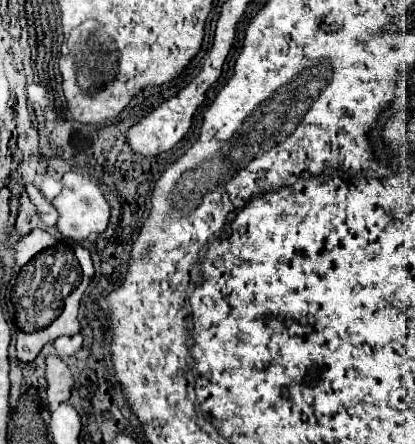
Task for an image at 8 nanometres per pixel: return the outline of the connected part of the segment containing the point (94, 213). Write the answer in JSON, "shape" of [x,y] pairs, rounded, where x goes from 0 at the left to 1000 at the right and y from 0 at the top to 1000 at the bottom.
{"shape":[[[169,385],[149,399],[149,430],[140,444],[125,448],[130,471],[140,475],[140,498],[135,516],[154,538],[173,543],[202,543],[222,525],[246,525],[260,511],[265,493],[265,466],[231,412],[222,412],[202,390],[193,385]]]}

